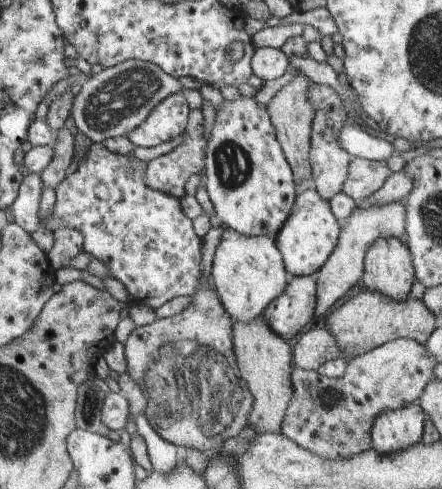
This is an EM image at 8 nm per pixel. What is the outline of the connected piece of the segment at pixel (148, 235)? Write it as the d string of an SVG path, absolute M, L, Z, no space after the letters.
M92 143L87 149L86 155L82 157L82 162L78 167L79 169L67 177L57 189L58 202L56 203L56 207L54 207L55 211L44 216L43 221L41 215L40 219L44 227L47 227L50 231L54 232L57 224L61 223L61 225L66 228L81 231L85 237L84 251L91 253L95 258L98 258L110 268L112 277L123 283L128 289L131 299L135 303L146 304L152 309L160 309L162 305L166 305L168 301L172 301L172 299L176 299L176 297L186 297L186 295L191 297L195 296L203 284L203 238L198 237L198 233L194 231L194 223L192 223L190 216L186 215L181 199L150 187L145 176L145 173L147 172L146 161L133 157L132 154L124 155L110 151L104 144Z

